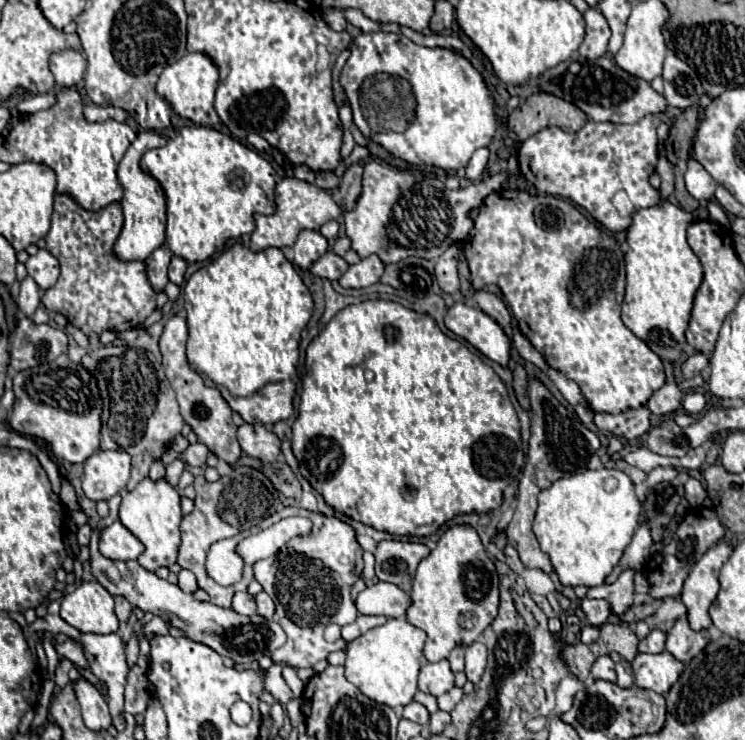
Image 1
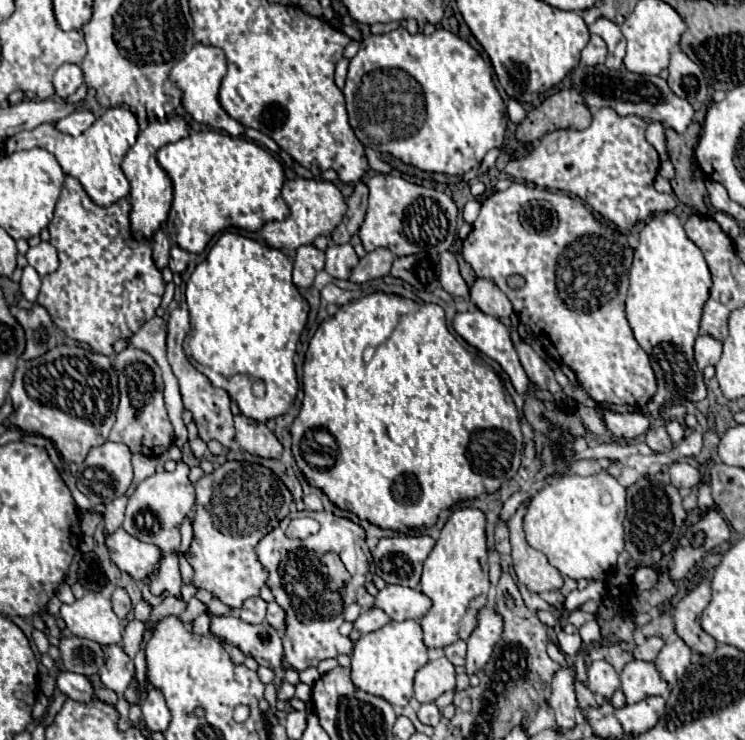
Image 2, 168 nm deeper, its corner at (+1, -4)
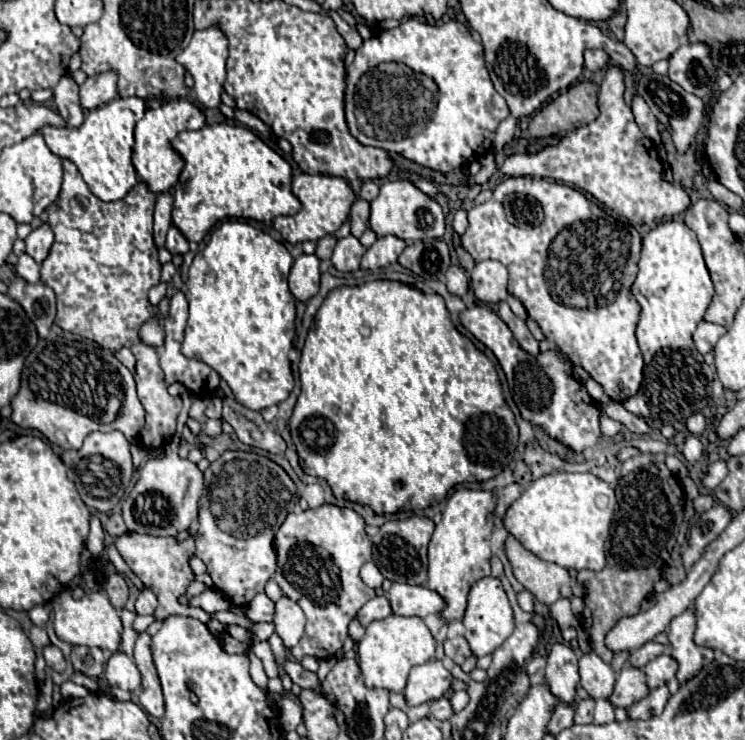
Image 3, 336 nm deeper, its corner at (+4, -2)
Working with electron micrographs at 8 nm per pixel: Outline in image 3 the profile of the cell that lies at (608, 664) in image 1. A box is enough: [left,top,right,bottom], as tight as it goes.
[579,651,615,697]

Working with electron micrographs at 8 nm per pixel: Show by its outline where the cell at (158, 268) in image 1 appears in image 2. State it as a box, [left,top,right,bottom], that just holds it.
[152,225,172,269]

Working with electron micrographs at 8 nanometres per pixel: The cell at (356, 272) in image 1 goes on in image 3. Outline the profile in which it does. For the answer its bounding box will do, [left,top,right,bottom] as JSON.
[361,235,405,271]

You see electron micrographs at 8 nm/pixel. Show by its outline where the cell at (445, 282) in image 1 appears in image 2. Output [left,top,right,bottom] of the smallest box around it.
[440,251,470,297]

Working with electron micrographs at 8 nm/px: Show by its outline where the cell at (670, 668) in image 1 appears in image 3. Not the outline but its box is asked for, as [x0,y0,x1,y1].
[609,665,649,707]

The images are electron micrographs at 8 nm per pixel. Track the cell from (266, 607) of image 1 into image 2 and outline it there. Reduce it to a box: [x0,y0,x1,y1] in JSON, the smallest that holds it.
[266,601,286,631]

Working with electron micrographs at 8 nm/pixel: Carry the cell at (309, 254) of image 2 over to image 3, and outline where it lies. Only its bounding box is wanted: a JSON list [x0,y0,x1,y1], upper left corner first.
[289,255,319,301]

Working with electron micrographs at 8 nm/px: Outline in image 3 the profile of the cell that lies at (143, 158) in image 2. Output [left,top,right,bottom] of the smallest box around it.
[133,99,205,195]

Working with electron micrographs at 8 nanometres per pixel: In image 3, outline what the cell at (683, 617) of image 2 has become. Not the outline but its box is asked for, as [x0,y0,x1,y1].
[669,607,713,683]

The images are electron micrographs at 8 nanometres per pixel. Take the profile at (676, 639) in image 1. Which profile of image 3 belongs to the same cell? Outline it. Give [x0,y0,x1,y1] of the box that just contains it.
[645,655,677,689]

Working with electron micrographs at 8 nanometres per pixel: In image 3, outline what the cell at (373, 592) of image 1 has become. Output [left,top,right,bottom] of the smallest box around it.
[387,583,445,617]

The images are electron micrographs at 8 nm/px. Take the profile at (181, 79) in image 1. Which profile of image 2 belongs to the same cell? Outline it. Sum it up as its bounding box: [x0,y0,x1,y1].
[170,43,244,137]

